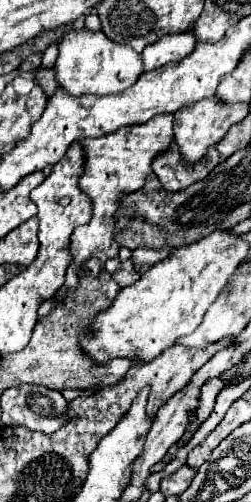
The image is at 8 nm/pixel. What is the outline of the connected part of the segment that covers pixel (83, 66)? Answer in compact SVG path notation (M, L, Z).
M83 28L67 34L59 42L55 80L59 88L67 90L71 96L123 92L139 78L139 74L143 74L143 62L139 54L131 50L131 46L111 42L103 32L89 32Z

